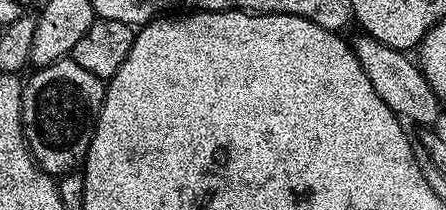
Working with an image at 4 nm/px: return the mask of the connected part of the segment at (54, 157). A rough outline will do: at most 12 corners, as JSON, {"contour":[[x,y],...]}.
{"contour":[[70,56],[22,87],[22,135],[38,169],[85,163],[103,79]]}

